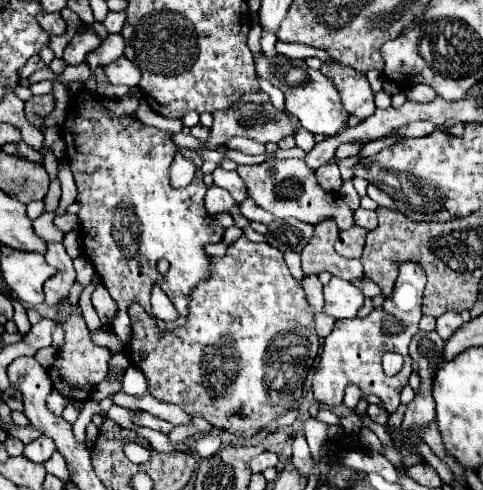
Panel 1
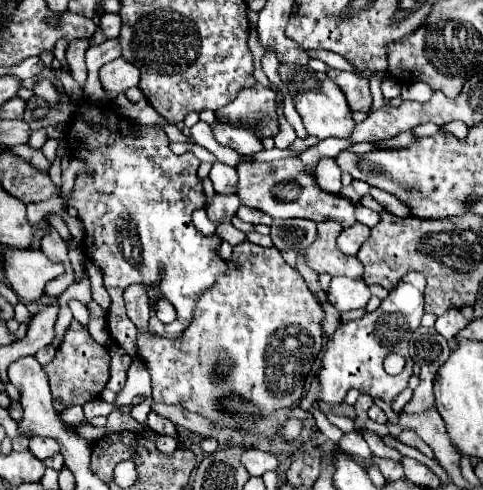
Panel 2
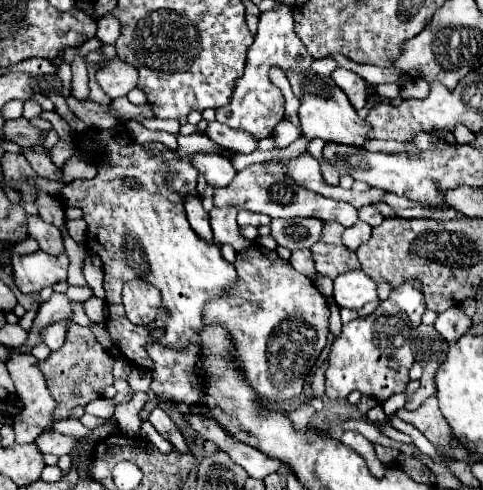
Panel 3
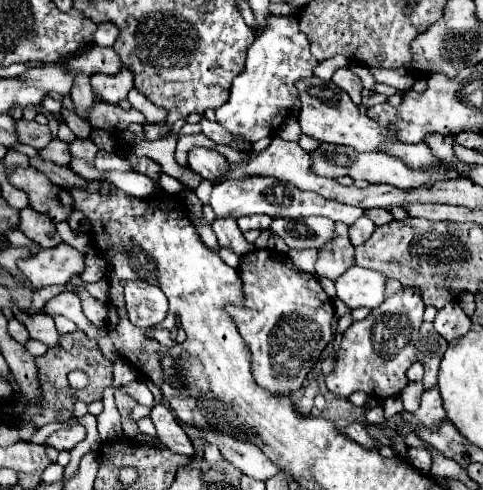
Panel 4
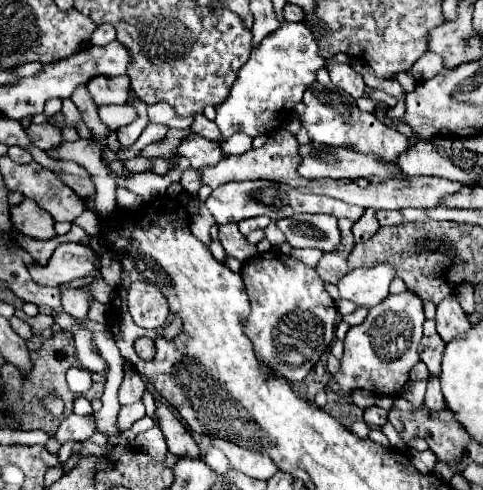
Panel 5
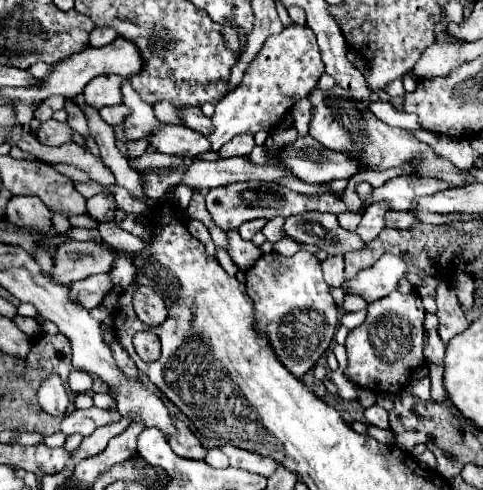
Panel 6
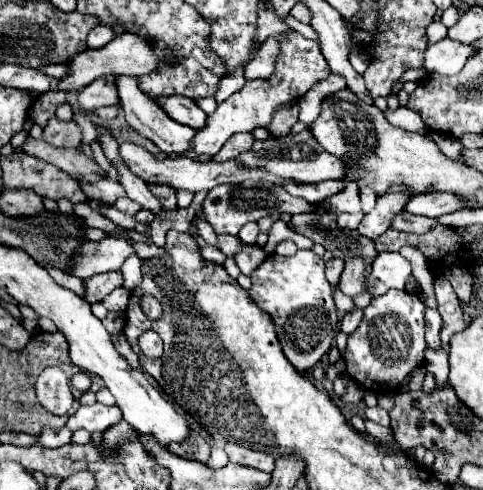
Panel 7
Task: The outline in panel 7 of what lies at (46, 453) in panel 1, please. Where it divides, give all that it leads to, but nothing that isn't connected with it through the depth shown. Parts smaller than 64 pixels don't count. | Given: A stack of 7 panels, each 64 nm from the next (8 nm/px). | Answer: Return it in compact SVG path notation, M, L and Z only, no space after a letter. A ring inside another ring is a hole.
M92 404L92 406L80 406L74 414L68 416L66 426L74 432L74 430L88 430L90 434L94 432L104 432L110 426L118 424L122 420L120 416L120 408L116 406L104 406L104 404Z

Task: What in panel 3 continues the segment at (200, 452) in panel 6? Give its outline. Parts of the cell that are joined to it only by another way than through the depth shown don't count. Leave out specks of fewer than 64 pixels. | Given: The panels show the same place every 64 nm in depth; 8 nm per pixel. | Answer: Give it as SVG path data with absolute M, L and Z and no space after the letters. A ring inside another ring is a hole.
M156 406L152 412L150 412L150 424L166 438L166 440L170 440L172 444L174 444L174 448L178 450L178 452L186 452L188 450L188 446L186 446L186 440L182 438L182 434L178 432L178 428L176 428L176 424L170 420L170 416L160 408L160 406Z

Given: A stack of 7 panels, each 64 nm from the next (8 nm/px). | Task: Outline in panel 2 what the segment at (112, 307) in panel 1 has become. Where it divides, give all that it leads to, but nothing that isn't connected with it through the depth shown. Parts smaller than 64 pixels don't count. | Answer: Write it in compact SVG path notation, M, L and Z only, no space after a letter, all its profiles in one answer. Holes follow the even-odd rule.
M88 264L88 274L90 274L90 282L92 282L92 300L104 310L110 310L110 296L106 292L106 288L102 286L102 276L100 270L94 264Z

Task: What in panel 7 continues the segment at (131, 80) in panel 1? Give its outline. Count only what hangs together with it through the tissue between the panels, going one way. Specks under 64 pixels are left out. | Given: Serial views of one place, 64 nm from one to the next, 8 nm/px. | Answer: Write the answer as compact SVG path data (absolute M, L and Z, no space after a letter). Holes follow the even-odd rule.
M102 76L96 78L92 84L88 84L80 94L78 102L84 110L92 112L100 106L114 106L118 104L118 92L116 92L116 76Z

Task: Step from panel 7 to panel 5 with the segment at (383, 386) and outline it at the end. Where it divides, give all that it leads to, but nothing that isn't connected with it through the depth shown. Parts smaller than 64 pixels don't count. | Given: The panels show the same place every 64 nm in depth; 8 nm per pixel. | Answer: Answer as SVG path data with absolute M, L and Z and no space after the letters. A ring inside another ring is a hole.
M410 290L388 296L382 304L370 308L366 320L352 326L344 338L344 356L340 370L334 374L340 390L354 392L362 388L376 396L398 396L408 382L410 368L420 360L418 344L422 340L424 320L424 304Z

